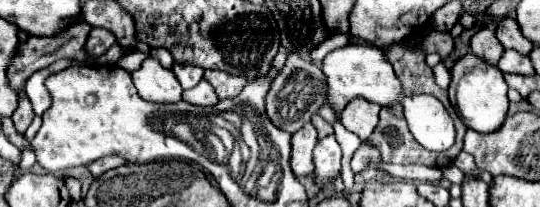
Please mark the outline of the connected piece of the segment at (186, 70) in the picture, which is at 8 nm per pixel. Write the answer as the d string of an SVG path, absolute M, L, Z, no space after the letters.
M174 64L172 72L176 74L176 78L178 78L178 82L180 82L180 86L182 86L184 90L194 88L194 86L196 86L196 84L198 84L198 82L204 78L204 68L200 68L200 66Z

